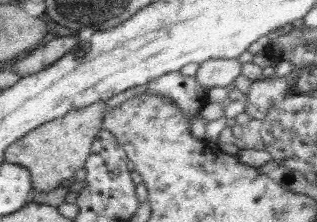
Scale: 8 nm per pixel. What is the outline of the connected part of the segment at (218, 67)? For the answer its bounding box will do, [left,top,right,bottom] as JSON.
[195,59,242,89]

